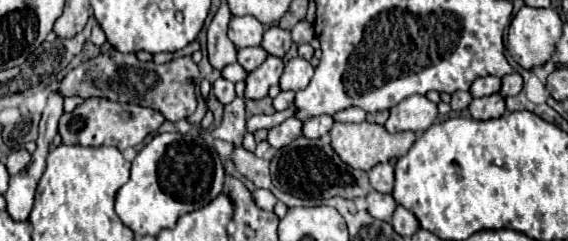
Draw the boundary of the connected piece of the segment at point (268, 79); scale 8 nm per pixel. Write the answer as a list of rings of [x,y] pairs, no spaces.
[[[267,57],[267,61],[257,67],[253,73],[245,79],[245,99],[263,99],[267,97],[267,91],[271,85],[277,85],[283,73],[283,59],[279,57]]]

